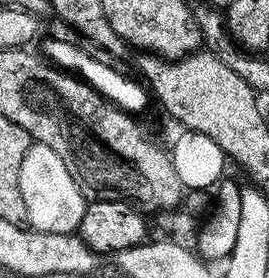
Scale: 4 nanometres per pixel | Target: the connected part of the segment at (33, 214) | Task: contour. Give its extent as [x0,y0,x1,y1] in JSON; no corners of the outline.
[19,142,87,235]

